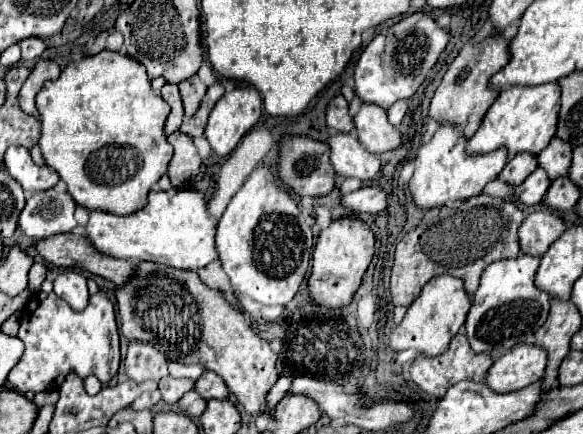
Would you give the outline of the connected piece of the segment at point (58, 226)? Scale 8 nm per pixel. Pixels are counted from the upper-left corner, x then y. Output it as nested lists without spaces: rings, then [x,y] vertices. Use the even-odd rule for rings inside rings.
[[[53,188],[37,192],[27,200],[19,216],[19,228],[33,240],[65,234],[77,226],[73,212],[75,202],[69,194],[59,194]]]

